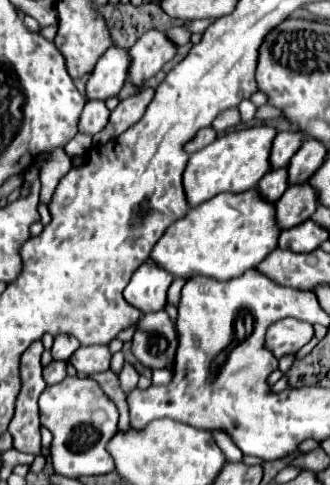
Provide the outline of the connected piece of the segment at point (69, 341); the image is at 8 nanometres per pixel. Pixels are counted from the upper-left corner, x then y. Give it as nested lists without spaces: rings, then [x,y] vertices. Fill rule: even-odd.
[[[56,336],[52,346],[52,358],[54,360],[68,360],[76,350],[80,348],[80,342],[72,336]]]

